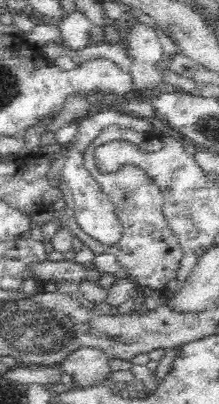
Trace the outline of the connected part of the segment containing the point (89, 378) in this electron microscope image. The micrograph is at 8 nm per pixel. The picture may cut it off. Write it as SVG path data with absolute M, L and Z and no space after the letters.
M84 346L72 350L62 359L61 368L72 377L79 388L109 383L111 368L109 356L98 348Z

